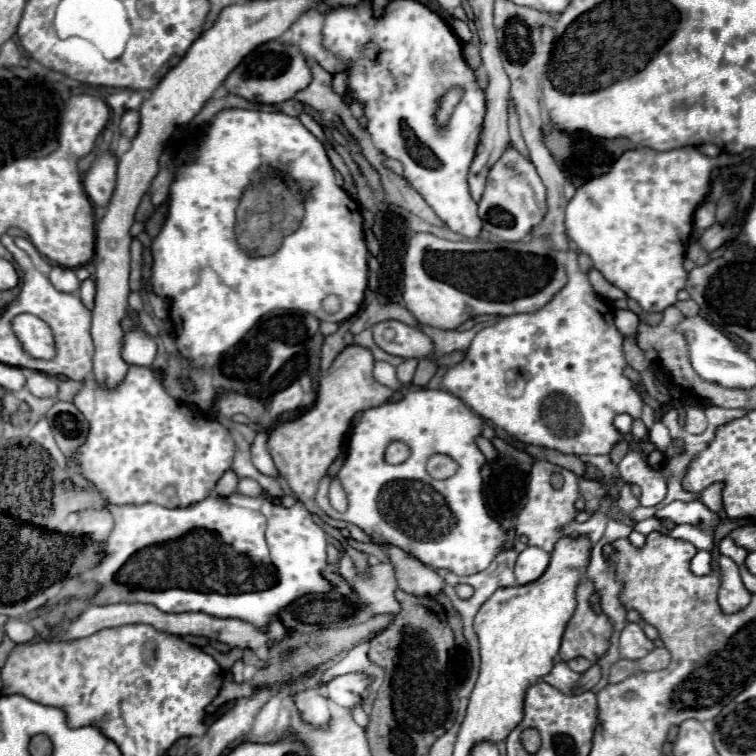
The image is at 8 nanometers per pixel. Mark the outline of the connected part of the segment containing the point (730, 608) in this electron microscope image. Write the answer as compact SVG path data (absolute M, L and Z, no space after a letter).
M720 556L718 564L720 564L718 604L724 614L740 612L750 603L752 595L744 587L739 568L730 557Z

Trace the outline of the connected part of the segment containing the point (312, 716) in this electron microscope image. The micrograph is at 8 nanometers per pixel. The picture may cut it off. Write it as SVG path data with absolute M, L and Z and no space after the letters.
M318 688L300 692L296 696L296 706L300 708L300 714L304 716L304 720L308 720L310 724L324 726L328 722L328 716L330 716L328 698L322 696Z

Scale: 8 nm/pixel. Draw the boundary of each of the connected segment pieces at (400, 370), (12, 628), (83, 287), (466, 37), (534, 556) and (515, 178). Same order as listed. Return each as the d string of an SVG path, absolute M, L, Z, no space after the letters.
M406 360L406 362L402 362L402 364L396 368L396 378L398 378L398 382L402 384L402 388L408 388L408 386L412 384L416 364L418 364L418 360Z
M10 618L6 622L6 636L14 642L14 644L26 644L30 640L34 640L38 636L38 632L34 630L32 624L28 622L20 622L20 618Z
M84 280L80 284L80 298L84 302L86 308L94 308L94 294L96 294L96 286L94 286L94 280Z
M452 18L452 30L454 30L454 34L456 34L462 42L470 42L472 34L470 34L466 22L460 22L460 20L454 20L454 18Z
M528 546L524 552L520 552L516 560L516 580L518 584L528 584L534 582L536 578L542 576L550 562L550 554L544 552L542 548Z
M510 146L504 156L490 168L486 190L478 202L478 210L484 228L490 234L496 234L508 242L518 242L528 236L546 214L546 188L536 174L534 164Z

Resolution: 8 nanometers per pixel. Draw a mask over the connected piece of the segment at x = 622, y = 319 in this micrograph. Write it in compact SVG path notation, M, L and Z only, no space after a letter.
M616 310L616 328L624 334L624 336L636 336L636 324L640 322L638 316L630 310Z

